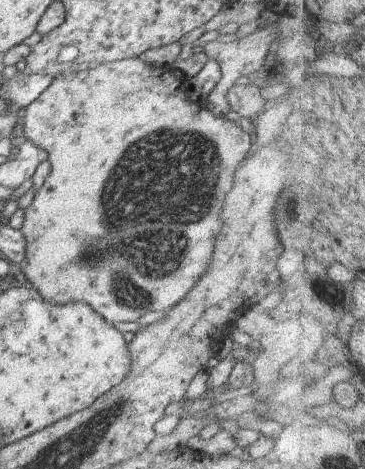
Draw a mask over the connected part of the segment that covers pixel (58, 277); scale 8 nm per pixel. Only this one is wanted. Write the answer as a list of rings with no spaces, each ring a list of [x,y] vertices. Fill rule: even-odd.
[[[128,58],[100,64],[91,70],[62,72],[54,76],[44,91],[41,91],[25,107],[22,135],[26,141],[47,151],[47,160],[50,163],[51,171],[42,185],[38,187],[31,203],[24,211],[22,226],[19,229],[25,241],[25,254],[20,265],[20,272],[26,285],[36,290],[46,303],[48,301],[64,304],[68,302],[85,303],[108,324],[132,323],[146,312],[148,315],[156,315],[156,311],[166,311],[175,306],[186,295],[186,291],[192,287],[192,283],[202,275],[202,271],[206,269],[210,255],[212,255],[214,237],[220,231],[220,207],[224,207],[224,195],[228,195],[228,191],[232,191],[232,183],[236,179],[234,175],[238,175],[238,167],[240,167],[240,163],[244,163],[244,155],[248,153],[250,143],[248,143],[246,132],[240,131],[234,122],[221,115],[213,116],[203,104],[190,100],[188,85],[190,85],[189,80],[183,76],[176,76],[169,66],[155,67],[145,64],[137,58]],[[136,111],[138,111],[138,145],[136,145]],[[198,121],[204,121],[204,145],[202,145],[202,139],[194,141],[194,137],[192,139],[186,137],[188,133],[194,135],[194,123],[198,125]],[[98,207],[102,207],[102,211],[104,211],[106,227],[114,229],[114,231],[108,231],[100,223]],[[108,215],[112,217],[112,221],[106,221]]]

